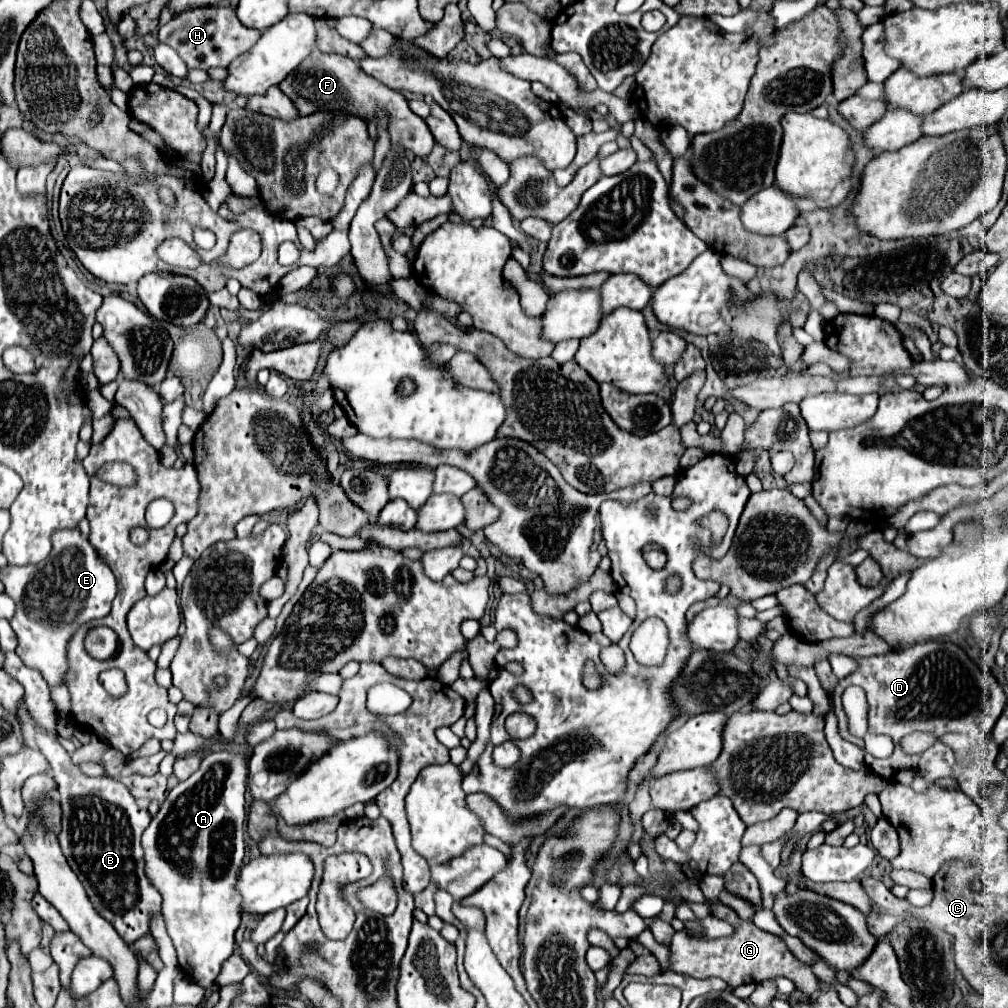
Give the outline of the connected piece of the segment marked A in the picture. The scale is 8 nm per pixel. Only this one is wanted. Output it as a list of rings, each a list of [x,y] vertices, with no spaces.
[[[218,751],[218,753],[210,753],[202,759],[200,769],[196,773],[192,773],[186,781],[180,781],[164,799],[160,811],[156,813],[156,817],[152,819],[152,823],[148,825],[148,829],[142,835],[142,847],[144,847],[144,859],[146,859],[146,875],[148,879],[154,883],[154,887],[158,887],[158,891],[162,893],[162,913],[166,917],[166,927],[168,927],[168,935],[174,941],[176,953],[178,953],[178,963],[182,967],[182,971],[200,987],[208,989],[214,979],[220,973],[222,963],[234,953],[234,933],[242,921],[242,897],[238,895],[236,889],[236,881],[238,881],[238,871],[242,867],[242,859],[244,859],[244,791],[246,791],[246,773],[244,773],[244,755],[242,753],[228,753],[228,751]]]

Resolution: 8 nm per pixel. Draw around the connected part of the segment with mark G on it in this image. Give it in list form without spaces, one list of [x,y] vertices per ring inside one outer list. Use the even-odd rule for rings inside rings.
[[[722,903],[712,905],[712,915],[718,919],[724,919],[734,925],[736,933],[728,939],[698,939],[688,935],[686,931],[674,933],[670,941],[672,957],[670,957],[670,969],[682,975],[706,979],[706,977],[720,977],[724,979],[730,987],[746,985],[746,983],[762,983],[772,977],[788,977],[794,981],[796,989],[806,995],[808,1001],[814,1001],[820,995],[820,979],[816,977],[814,969],[810,963],[800,961],[784,943],[782,937],[766,933],[758,929],[752,921],[742,921],[738,913]]]

